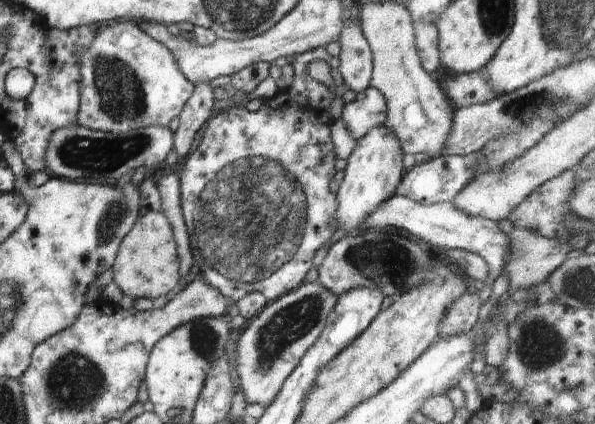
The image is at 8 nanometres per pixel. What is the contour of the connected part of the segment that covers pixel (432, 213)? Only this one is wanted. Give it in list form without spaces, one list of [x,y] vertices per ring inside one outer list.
[[[392,195],[377,211],[369,213],[365,221],[361,223],[361,230],[379,229],[379,227],[395,227],[411,233],[413,237],[419,238],[425,244],[430,243],[435,253],[441,254],[449,249],[458,248],[472,252],[483,257],[489,265],[489,277],[485,281],[483,291],[475,291],[483,304],[489,299],[494,280],[496,280],[507,265],[509,257],[509,237],[503,232],[498,222],[478,217],[471,217],[471,214],[463,213],[453,203],[440,202],[437,204],[421,204],[412,201],[404,196]]]

